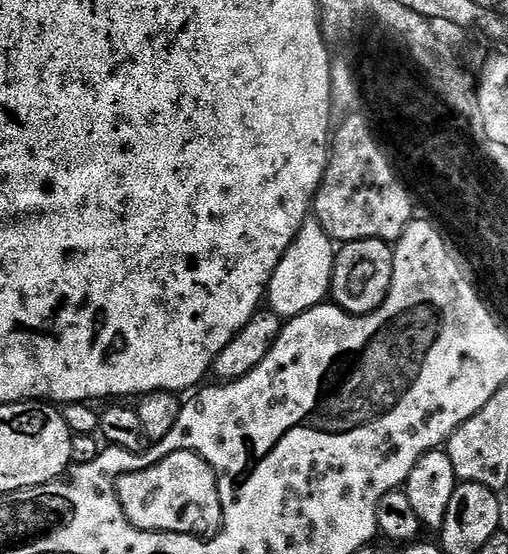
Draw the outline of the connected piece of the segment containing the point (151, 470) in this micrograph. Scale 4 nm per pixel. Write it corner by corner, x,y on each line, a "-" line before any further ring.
170,448
160,452
160,456
150,464
142,464
138,468
128,465
124,480
118,478
114,482
116,508
120,510
122,520
138,534
192,538
192,534
206,529
204,509
216,497
216,488
211,482
212,477
202,458
190,456
190,448

